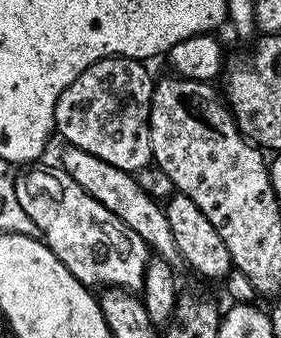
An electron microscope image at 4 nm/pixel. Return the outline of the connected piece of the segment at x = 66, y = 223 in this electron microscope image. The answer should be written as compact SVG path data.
M26 167L17 174L16 198L25 214L39 227L45 245L54 252L56 259L60 259L60 263L64 263L84 286L141 290L146 264L152 256L144 239L70 180L61 167L38 168L42 167Z

